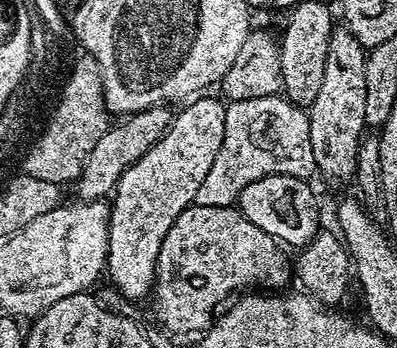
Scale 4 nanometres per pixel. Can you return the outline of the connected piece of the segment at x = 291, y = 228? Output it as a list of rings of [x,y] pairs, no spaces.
[[[269,175],[253,180],[241,188],[237,201],[237,209],[243,213],[261,232],[269,232],[284,247],[302,248],[308,246],[320,233],[319,202],[311,191],[310,181],[297,176]]]

